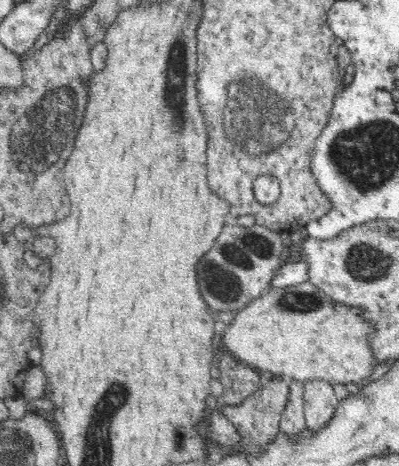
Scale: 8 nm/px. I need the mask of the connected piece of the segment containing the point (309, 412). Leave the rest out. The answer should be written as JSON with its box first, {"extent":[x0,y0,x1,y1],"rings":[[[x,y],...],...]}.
{"extent":[304,380,340,431],"rings":[[[308,380],[304,382],[304,411],[306,429],[317,431],[324,428],[338,408],[340,401],[336,398],[334,388],[328,382]]]}

